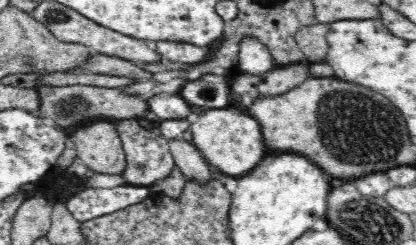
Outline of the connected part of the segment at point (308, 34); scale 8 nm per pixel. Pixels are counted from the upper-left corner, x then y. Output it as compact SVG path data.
M313 22L307 27L301 27L295 33L295 40L299 49L305 54L307 62L323 62L326 59L329 24Z

